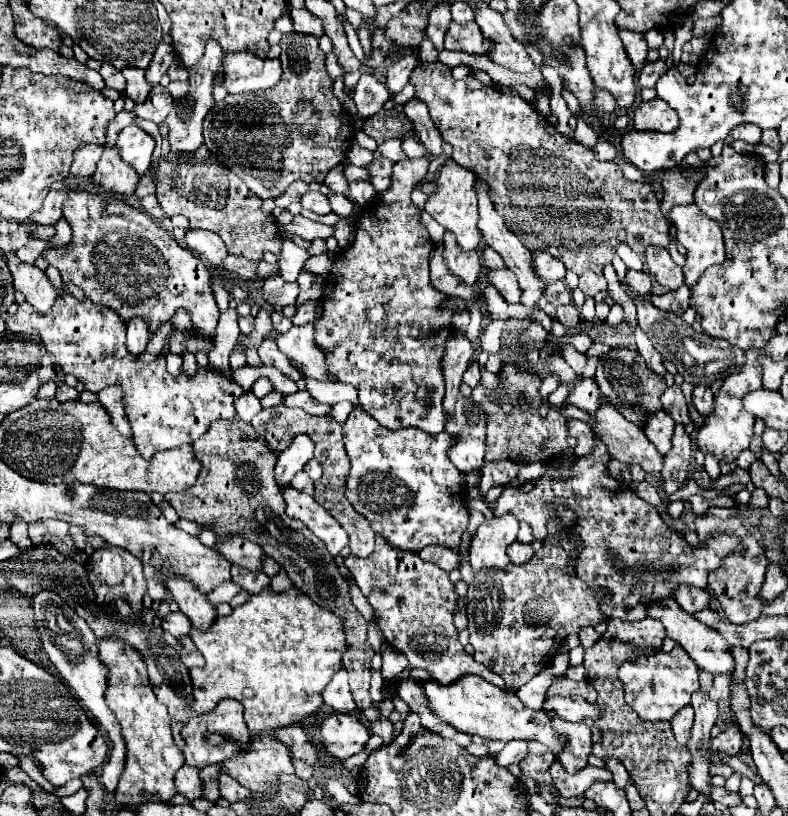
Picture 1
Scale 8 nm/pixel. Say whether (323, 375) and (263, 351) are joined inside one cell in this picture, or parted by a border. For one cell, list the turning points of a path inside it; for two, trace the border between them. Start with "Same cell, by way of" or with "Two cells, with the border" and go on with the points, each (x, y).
Two cells, with the border (274, 337), (275, 343), (278, 345), (278, 350), (282, 352), (283, 355), (286, 355), (287, 359), (290, 359), (290, 362), (301, 372), (303, 378)

